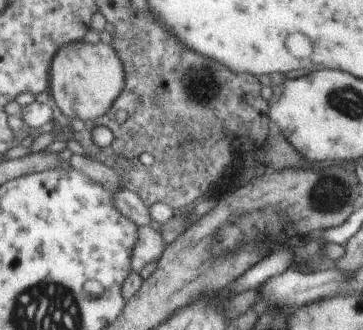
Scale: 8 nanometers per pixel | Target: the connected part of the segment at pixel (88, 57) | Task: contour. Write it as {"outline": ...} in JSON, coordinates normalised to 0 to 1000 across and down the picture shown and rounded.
{"outline":[[[218,121],[176,136],[140,200],[140,285],[171,345],[190,358],[240,361],[289,352],[322,309],[347,261],[347,203],[303,130],[251,133]]]}

